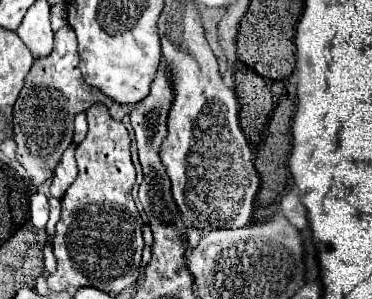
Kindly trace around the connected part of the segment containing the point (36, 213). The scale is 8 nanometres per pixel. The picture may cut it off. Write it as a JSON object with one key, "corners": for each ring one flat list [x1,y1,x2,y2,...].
{"corners":[[34,193,34,195,32,195,32,199,30,199,30,219,32,219,34,227,46,229,48,213,50,213,48,197,46,197,44,193]]}

